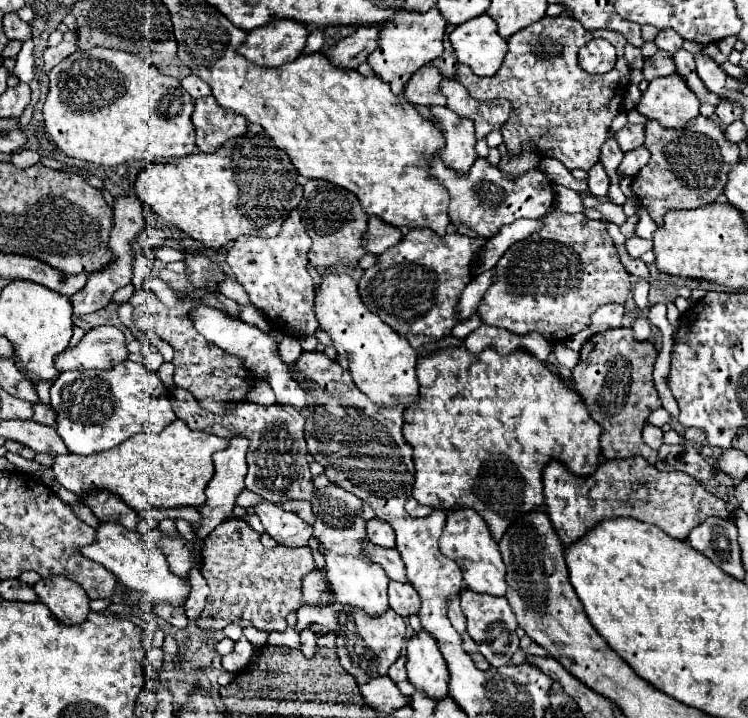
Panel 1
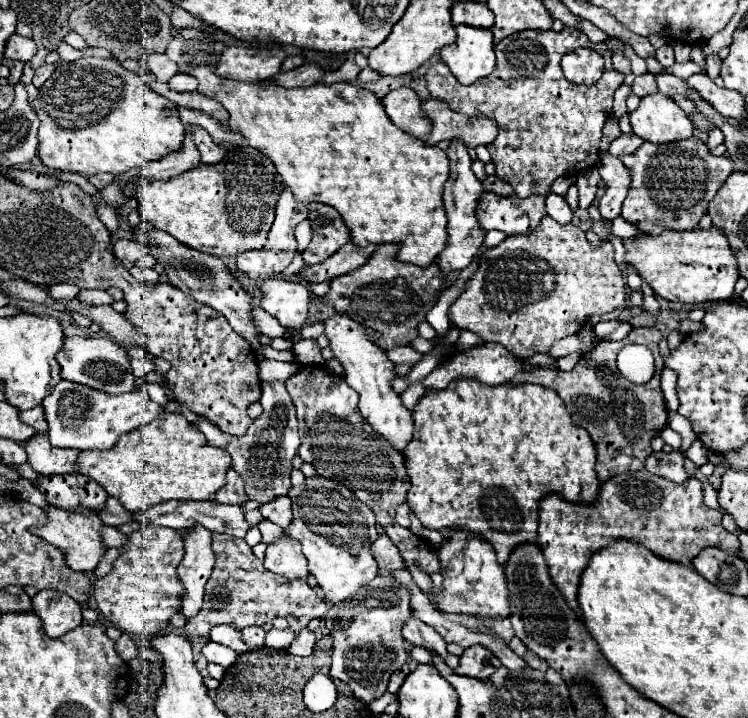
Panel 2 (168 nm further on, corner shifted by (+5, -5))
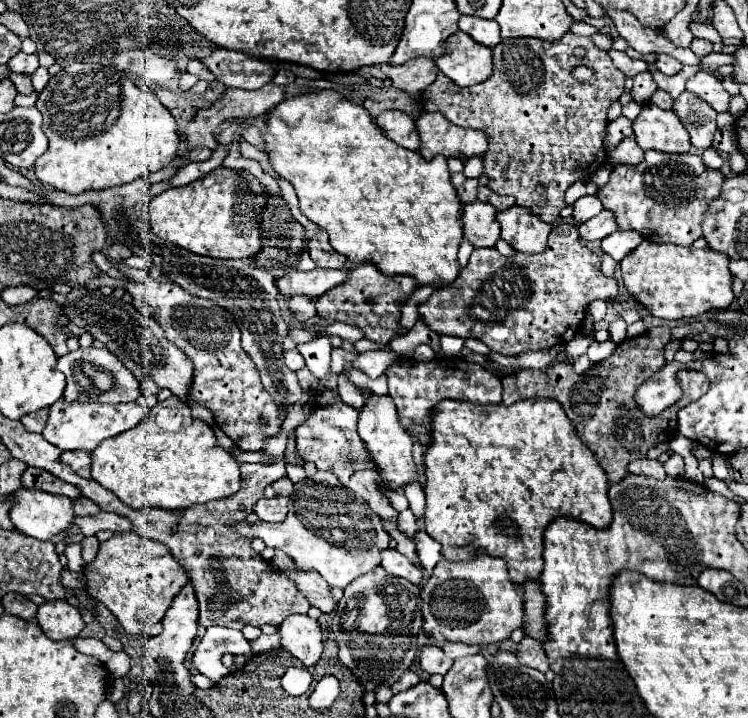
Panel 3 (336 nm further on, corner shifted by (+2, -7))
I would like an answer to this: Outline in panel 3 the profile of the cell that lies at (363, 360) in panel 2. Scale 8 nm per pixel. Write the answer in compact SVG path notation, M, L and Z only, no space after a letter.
M387 395L371 397L371 405L365 405L363 411L359 413L357 431L369 451L371 461L375 463L375 469L381 475L381 483L387 489L393 489L393 491L405 489L409 483L417 481L417 465L415 465L413 453L411 453L413 441L407 435L407 431L399 425L399 415L395 413L395 405Z

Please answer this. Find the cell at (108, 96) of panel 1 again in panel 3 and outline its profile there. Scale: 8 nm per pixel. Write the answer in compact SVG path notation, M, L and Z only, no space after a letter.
M71 63L49 79L47 87L39 93L37 109L43 115L43 131L49 137L49 149L35 161L35 177L57 191L79 195L91 189L119 187L163 169L177 157L181 139L173 115L151 91L137 87L115 67Z

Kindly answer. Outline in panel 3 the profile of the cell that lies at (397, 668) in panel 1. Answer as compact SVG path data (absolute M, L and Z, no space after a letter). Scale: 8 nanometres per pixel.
M407 669L401 677L399 677L399 681L395 681L395 685L391 685L391 689L393 689L393 693L401 693L401 691L407 691L407 689L411 689L411 687L415 687L415 683L419 683L421 679L411 671L411 669Z

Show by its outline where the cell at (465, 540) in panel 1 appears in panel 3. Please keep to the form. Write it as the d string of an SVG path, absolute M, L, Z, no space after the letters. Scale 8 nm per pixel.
M479 553L471 561L461 563L441 559L423 585L421 599L423 631L435 645L441 645L441 641L461 641L481 647L505 641L515 629L525 627L521 591L511 583L505 561L487 557L487 553Z

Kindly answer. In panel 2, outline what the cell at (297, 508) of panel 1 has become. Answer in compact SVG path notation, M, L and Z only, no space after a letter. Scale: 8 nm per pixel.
M290 497L268 501L268 503L260 505L258 511L262 513L262 517L280 525L282 529L288 529L292 525L292 501L290 501Z

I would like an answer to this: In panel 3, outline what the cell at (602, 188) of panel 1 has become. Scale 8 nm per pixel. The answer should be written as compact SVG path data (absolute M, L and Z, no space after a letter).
M587 195L587 197L581 197L575 201L573 205L573 219L577 223L585 223L589 219L593 219L599 211L601 211L601 201L595 197L595 195Z

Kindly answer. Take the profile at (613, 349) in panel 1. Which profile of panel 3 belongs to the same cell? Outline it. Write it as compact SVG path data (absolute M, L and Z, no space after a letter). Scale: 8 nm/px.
M653 327L645 335L639 335L639 337L633 337L633 339L625 339L621 345L617 345L617 349L615 349L615 353L611 357L607 357L605 361L601 361L597 365L591 365L583 375L577 375L571 367L565 367L565 361L557 361L547 369L529 369L529 371L519 371L519 373L507 375L503 379L505 405L513 405L519 399L537 399L537 397L539 399L555 399L555 401L559 401L563 405L563 411L569 417L571 425L575 427L579 439L595 453L599 465L607 473L609 483L617 483L617 481L621 481L623 477L629 475L627 473L627 465L631 461L643 459L651 447L655 447L657 443L669 443L677 435L677 413L679 413L679 409L683 409L687 403L699 399L709 389L709 381L707 381L707 377L703 373L699 373L699 371L681 371L683 397L681 397L679 403L675 403L673 407L665 409L661 415L657 415L653 419L645 417L639 411L639 407L633 401L633 393L643 381L647 381L653 373L657 373L661 367L665 367L667 361L665 361L665 355L663 355L663 347L669 343L669 339L671 339L671 327Z

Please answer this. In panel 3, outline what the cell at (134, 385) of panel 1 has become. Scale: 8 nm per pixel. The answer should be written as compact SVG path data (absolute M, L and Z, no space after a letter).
M57 401L49 407L49 421L43 429L43 437L57 445L61 451L93 451L103 439L115 437L131 427L139 425L145 417L145 409L137 403L119 403L119 405L103 405L103 403L65 403Z

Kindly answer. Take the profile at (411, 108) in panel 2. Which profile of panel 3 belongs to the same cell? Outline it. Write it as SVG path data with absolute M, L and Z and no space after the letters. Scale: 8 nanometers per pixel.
M385 111L379 117L375 117L377 127L399 147L417 151L419 149L419 137L415 133L415 121L401 111Z

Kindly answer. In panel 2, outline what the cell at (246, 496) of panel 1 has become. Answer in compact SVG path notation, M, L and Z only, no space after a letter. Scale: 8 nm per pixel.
M261 520L257 524L257 527L260 529L260 532L262 534L262 542L264 542L266 545L273 543L276 541L276 539L282 537L282 528L269 520Z

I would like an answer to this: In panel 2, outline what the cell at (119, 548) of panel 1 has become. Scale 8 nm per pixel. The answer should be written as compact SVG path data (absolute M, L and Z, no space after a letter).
M50 507L46 511L48 511L48 523L44 527L38 527L36 533L40 537L44 537L48 543L52 543L54 547L58 547L64 553L66 563L72 569L92 573L108 551L108 547L102 541L102 529L104 529L102 519L94 511L88 511L88 509L80 509L80 511L70 513L70 511L58 509L58 507Z

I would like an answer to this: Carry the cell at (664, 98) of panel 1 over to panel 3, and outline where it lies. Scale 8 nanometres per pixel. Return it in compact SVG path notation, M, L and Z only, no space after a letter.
M651 103L643 105L639 117L633 121L633 131L635 131L637 143L643 151L655 149L655 151L663 151L663 153L687 153L691 149L689 133L685 131L685 127L677 119L677 115L673 111L663 111Z

